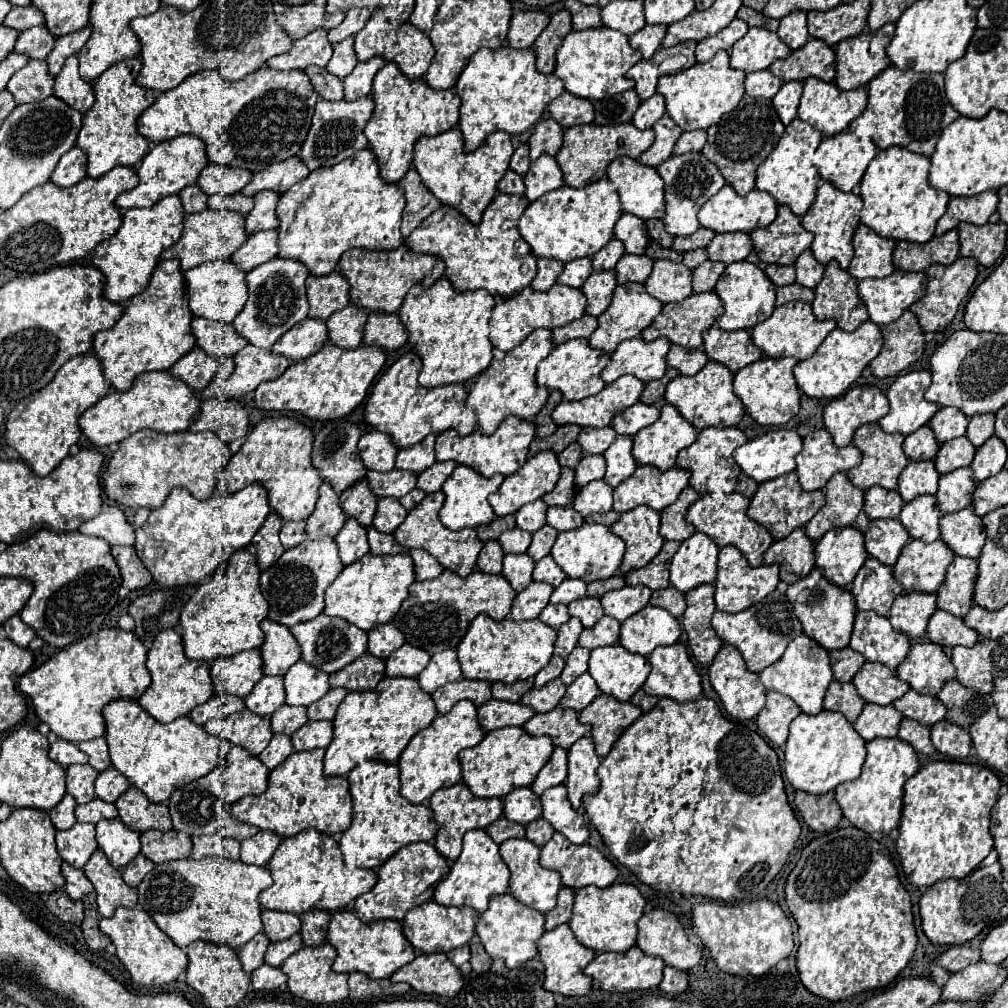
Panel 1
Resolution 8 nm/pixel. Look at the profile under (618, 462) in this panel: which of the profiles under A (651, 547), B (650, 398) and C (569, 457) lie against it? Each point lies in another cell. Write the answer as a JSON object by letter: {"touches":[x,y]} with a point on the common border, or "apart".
{"A":"apart","B":"apart","C":"apart"}

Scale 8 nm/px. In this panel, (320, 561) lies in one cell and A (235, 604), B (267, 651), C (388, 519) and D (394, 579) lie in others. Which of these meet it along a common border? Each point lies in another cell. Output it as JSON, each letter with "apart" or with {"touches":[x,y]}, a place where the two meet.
{"A":{"touches":[263,596]},"B":{"touches":[278,622]},"C":"apart","D":{"touches":[328,586]}}

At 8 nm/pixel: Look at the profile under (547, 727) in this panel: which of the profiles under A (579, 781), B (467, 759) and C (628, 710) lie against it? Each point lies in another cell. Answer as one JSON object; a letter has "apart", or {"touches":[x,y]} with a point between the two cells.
{"A":{"touches":[577,740]},"B":{"touches":[538,734]},"C":{"touches":[584,723]}}

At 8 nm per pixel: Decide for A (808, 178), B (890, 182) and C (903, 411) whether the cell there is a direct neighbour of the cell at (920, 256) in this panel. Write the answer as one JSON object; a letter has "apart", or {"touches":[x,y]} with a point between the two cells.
{"A":"apart","B":{"touches":[914,241]},"C":"apart"}

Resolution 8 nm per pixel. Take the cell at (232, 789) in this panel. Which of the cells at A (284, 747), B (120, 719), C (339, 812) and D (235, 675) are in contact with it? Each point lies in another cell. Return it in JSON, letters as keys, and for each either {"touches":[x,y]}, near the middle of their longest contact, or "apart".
{"A":{"touches":[263,763]},"B":{"touches":[222,762]},"C":{"touches":[255,794]},"D":"apart"}

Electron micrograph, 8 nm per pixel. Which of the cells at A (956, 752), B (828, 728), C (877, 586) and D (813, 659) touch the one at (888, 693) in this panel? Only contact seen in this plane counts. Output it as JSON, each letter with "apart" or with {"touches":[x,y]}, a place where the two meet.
{"A":"apart","B":"apart","C":"apart","D":"apart"}

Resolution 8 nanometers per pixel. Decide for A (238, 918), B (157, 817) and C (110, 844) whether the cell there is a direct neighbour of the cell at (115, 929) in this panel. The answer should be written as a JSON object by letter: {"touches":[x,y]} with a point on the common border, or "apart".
{"A":{"touches":[160,929]},"B":"apart","C":"apart"}

